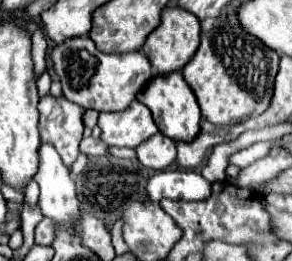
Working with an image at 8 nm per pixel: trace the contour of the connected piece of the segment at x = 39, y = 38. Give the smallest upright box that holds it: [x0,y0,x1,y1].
[32,26,48,80]

